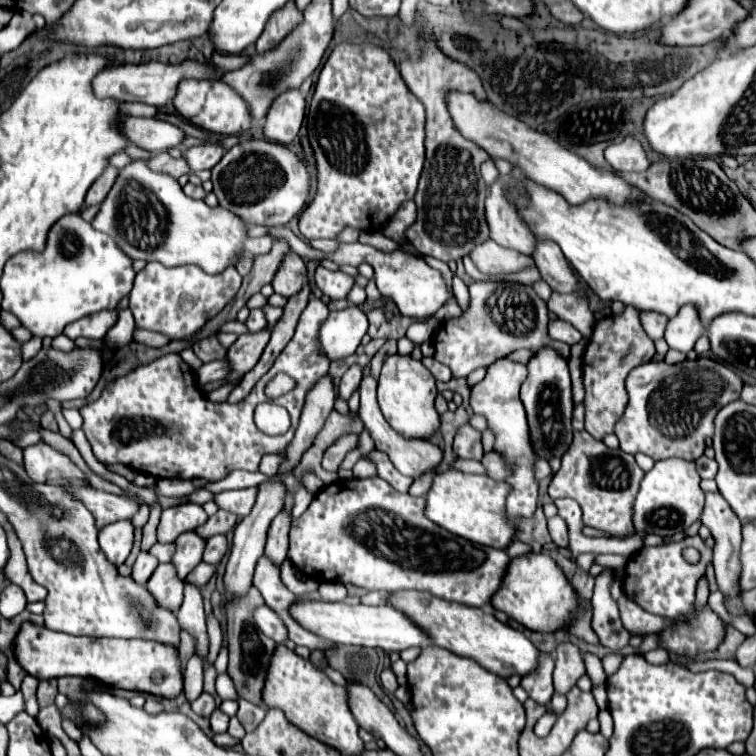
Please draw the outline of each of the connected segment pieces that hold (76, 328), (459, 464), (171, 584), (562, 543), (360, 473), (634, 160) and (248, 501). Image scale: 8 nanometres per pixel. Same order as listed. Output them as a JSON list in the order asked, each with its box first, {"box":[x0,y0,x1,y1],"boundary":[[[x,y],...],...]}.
[{"box":[63,311,117,339],"boundary":[[[101,311],[101,313],[89,315],[89,317],[83,317],[81,321],[69,323],[63,333],[71,339],[77,339],[77,337],[103,339],[107,335],[107,331],[115,325],[115,321],[117,321],[117,311]]]},{"box":[453,459,485,475],"boundary":[[[457,459],[457,461],[453,463],[453,469],[457,469],[457,471],[463,471],[463,473],[479,473],[479,475],[485,475],[485,467],[483,467],[479,461]]]},{"box":[147,563,183,611],"boundary":[[[161,563],[147,581],[147,589],[153,593],[155,601],[171,611],[177,611],[183,603],[183,585],[171,563]]]},{"box":[549,515,569,547],"boundary":[[[559,515],[549,519],[549,535],[551,535],[551,539],[553,539],[553,543],[557,547],[567,547],[567,543],[569,543],[567,525],[565,525],[565,521]]]},{"box":[353,459,377,479],"boundary":[[[359,459],[353,467],[353,477],[357,479],[369,479],[369,477],[377,477],[377,469],[373,469],[373,461],[369,459]]]},{"box":[605,137,651,171],"boundary":[[[627,137],[621,143],[609,145],[605,149],[607,163],[617,171],[645,171],[651,161],[647,157],[647,151],[635,137]]]},{"box":[215,489,257,517],"boundary":[[[235,489],[235,491],[221,491],[215,495],[215,503],[239,517],[245,517],[251,513],[253,503],[257,499],[257,489]]]}]

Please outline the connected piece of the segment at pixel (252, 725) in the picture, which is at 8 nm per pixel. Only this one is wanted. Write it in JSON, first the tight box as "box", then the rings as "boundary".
{"box":[237,699,265,733],"boundary":[[[239,699],[239,711],[237,711],[237,719],[241,721],[241,725],[245,727],[247,733],[251,733],[253,729],[257,729],[257,725],[263,721],[265,717],[265,709],[259,705],[253,705],[245,699]]]}

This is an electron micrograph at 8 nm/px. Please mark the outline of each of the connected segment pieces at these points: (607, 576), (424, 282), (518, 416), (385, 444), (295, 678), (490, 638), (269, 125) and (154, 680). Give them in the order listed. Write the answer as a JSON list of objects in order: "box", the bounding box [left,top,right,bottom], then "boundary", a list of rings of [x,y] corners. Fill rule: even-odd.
[{"box":[593,567,629,651],"boundary":[[[607,567],[595,577],[593,593],[593,631],[597,633],[601,645],[611,651],[623,651],[629,645],[629,633],[621,625],[617,603],[611,599],[611,585],[615,583],[617,573]]]},{"box":[269,227,449,319],"boundary":[[[271,227],[269,231],[269,237],[273,241],[285,241],[289,245],[289,249],[301,257],[309,257],[313,261],[323,261],[323,259],[331,259],[339,265],[343,263],[349,263],[353,267],[361,265],[361,263],[369,263],[373,265],[375,269],[375,281],[377,281],[377,289],[381,291],[381,295],[389,297],[395,301],[395,305],[399,307],[399,311],[405,315],[405,317],[413,317],[413,319],[427,319],[431,317],[447,299],[449,299],[449,289],[445,287],[443,283],[443,277],[437,269],[429,267],[423,259],[403,251],[403,249],[395,249],[391,253],[385,253],[385,251],[379,251],[371,245],[361,245],[361,243],[351,243],[351,245],[345,245],[341,243],[337,247],[337,251],[333,253],[321,253],[321,251],[315,251],[313,247],[309,247],[305,241],[301,241],[291,229],[287,227]]]},{"box":[471,357,537,519],"boundary":[[[503,357],[499,361],[495,361],[493,365],[489,365],[485,379],[471,389],[473,411],[487,417],[489,427],[495,431],[495,437],[497,437],[495,439],[495,451],[503,453],[507,457],[507,461],[511,463],[511,469],[513,469],[513,475],[505,479],[513,487],[513,491],[507,497],[507,515],[511,519],[531,517],[535,513],[535,507],[537,507],[537,481],[535,481],[535,475],[533,475],[533,463],[535,463],[537,455],[531,449],[527,415],[525,415],[523,403],[519,399],[519,387],[523,383],[525,371],[527,369],[525,369],[523,363],[517,363],[517,361]]]},{"box":[359,375,443,479],"boundary":[[[371,375],[365,377],[365,379],[361,381],[361,407],[359,407],[359,415],[361,415],[363,423],[365,423],[365,429],[371,433],[371,437],[373,437],[373,441],[375,441],[375,449],[381,451],[381,453],[385,453],[385,455],[391,459],[391,463],[395,465],[395,469],[397,469],[399,473],[411,477],[411,479],[419,479],[423,473],[435,471],[435,469],[439,467],[439,463],[443,461],[441,449],[439,449],[437,445],[433,445],[431,441],[415,441],[415,439],[413,439],[413,441],[407,441],[407,439],[403,439],[403,437],[385,421],[383,413],[379,411],[377,393],[375,393],[375,391],[377,391],[377,381],[375,381]]]},{"box":[261,645,363,755],"boundary":[[[277,645],[273,661],[269,661],[269,677],[265,679],[261,701],[265,701],[265,709],[281,709],[289,723],[307,735],[333,745],[343,755],[359,755],[363,751],[363,741],[357,735],[359,725],[347,707],[345,687],[335,685],[323,671],[285,645]]]},{"box":[387,593,539,677],"boundary":[[[387,593],[387,603],[399,607],[407,617],[413,617],[417,625],[433,637],[433,643],[453,651],[455,655],[471,657],[481,667],[501,675],[511,677],[513,673],[527,675],[537,667],[539,649],[517,629],[501,623],[495,615],[485,613],[483,609],[469,609],[469,605],[453,605],[451,601],[441,601],[429,597],[429,593]]]},{"box":[263,89,305,145],"boundary":[[[299,89],[285,91],[271,105],[263,125],[263,135],[273,143],[289,145],[297,137],[303,117],[305,117],[305,97],[299,93]]]},{"box":[15,621,183,697],"boundary":[[[25,621],[15,637],[15,659],[29,675],[37,679],[53,679],[63,675],[79,675],[85,679],[93,677],[111,687],[143,691],[161,697],[177,697],[183,689],[177,649],[145,639],[75,637]]]}]

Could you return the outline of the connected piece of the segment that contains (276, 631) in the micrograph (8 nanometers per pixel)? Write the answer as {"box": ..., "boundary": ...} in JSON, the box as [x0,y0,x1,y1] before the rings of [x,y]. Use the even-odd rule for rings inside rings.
{"box":[255,605,287,643],"boundary":[[[267,605],[255,609],[255,623],[257,627],[271,637],[275,643],[285,643],[287,641],[287,629],[285,623],[281,621],[281,617],[277,617],[277,613],[273,613],[273,609],[269,609]]]}

